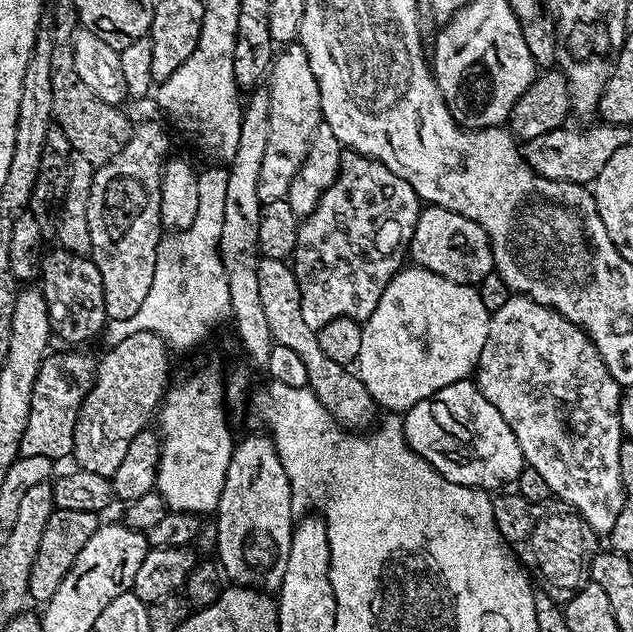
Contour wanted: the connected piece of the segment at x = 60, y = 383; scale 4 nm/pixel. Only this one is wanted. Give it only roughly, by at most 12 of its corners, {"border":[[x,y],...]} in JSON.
{"border":[[51,352],[32,387],[19,454],[74,452],[98,357]]}

